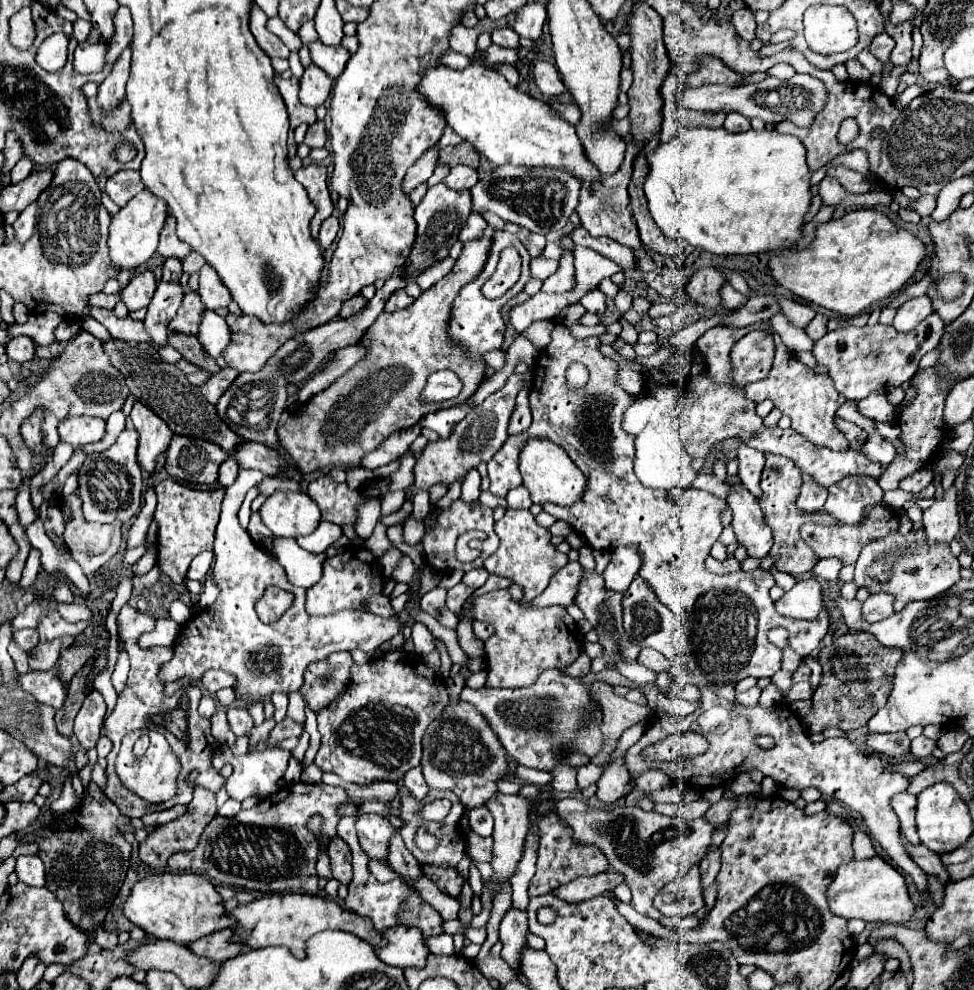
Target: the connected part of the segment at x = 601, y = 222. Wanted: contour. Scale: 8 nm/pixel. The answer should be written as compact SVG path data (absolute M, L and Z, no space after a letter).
M630 142L628 150L626 150L626 158L624 164L618 172L610 174L610 176L602 176L600 182L600 192L592 186L582 186L580 190L580 204L578 204L578 216L582 220L582 226L592 234L592 236L608 236L612 240L618 240L624 246L630 246L632 250L640 250L642 242L638 238L638 228L632 220L632 212L628 208L628 184L630 184L630 176L632 176L632 162L634 156L638 154L638 144Z

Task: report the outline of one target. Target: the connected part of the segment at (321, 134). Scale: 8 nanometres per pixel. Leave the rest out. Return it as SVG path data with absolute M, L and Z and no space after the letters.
M314 122L308 132L306 132L306 138L304 138L304 144L308 144L310 148L324 148L326 144L326 130L324 130L324 122Z

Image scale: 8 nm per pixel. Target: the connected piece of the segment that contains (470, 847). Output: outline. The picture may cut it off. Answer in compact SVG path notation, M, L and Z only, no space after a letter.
M470 832L466 836L466 852L472 860L479 863L491 862L493 844L494 840L491 836L482 837L474 834L474 832Z

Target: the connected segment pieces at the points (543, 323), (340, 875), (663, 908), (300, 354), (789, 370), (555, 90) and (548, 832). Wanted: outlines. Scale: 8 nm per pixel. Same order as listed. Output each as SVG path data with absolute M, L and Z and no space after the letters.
M538 320L528 330L524 330L524 336L530 338L538 350L544 350L550 344L550 330L554 328L552 320Z
M332 838L328 842L328 854L330 854L330 868L332 878L336 878L340 884L348 884L352 880L352 858L350 848L342 838Z
M692 866L688 874L666 884L654 898L654 906L664 916L690 916L704 908L700 866Z
M392 276L386 280L386 284L376 290L374 298L368 300L368 304L360 310L360 314L354 314L350 318L334 318L330 320L328 324L322 324L314 330L308 330L304 334L298 334L296 338L288 340L272 358L270 362L260 370L260 372L242 372L234 382L232 386L222 394L222 398L218 400L216 404L216 410L218 410L218 416L222 420L226 420L226 410L228 406L230 408L236 408L238 414L242 416L244 420L244 426L242 424L236 424L236 422L230 422L230 428L240 436L240 438L246 438L246 440L254 440L254 442L260 442L268 448L274 450L274 446L278 446L278 420L280 420L280 414L284 412L286 408L286 386L288 382L300 382L300 380L306 380L310 378L310 374L314 374L322 362L332 354L336 352L338 348L346 348L346 346L352 346L356 344L364 332L372 326L372 322L376 320L376 316L384 310L384 304L386 300L390 298L390 294L394 290L400 290L406 286L406 280L400 278L400 276Z
M774 332L774 344L776 354L770 368L770 374L764 380L752 382L744 388L744 396L752 402L762 402L764 398L770 398L774 406L792 420L792 428L802 434L806 440L810 440L814 446L826 446L830 450L848 450L848 440L834 428L834 412L844 402L844 396L836 392L832 378L828 374L810 372L802 362L796 360L796 356L782 344L780 336Z
M534 62L534 84L544 96L562 96L568 92L558 70L548 62Z
M550 812L548 818L540 820L538 830L540 830L540 848L538 848L536 874L528 888L530 896L550 894L558 886L562 886L562 882L572 882L578 876L594 876L608 870L606 856L596 846L576 846L572 842L572 830L560 822L556 812Z

